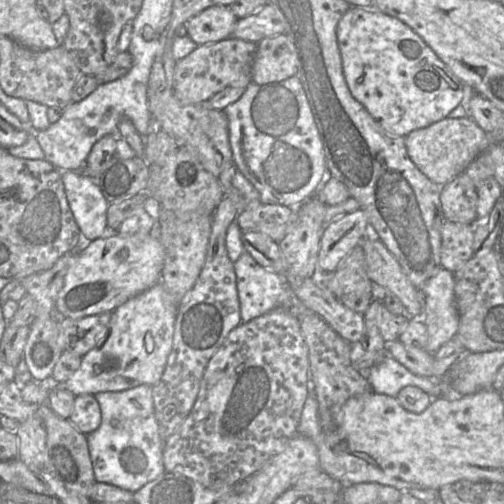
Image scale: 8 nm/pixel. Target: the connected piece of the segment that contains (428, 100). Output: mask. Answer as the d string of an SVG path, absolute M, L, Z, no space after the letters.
M349 8L339 20L336 29L337 43L342 60L342 69L347 86L352 96L364 106L380 128L390 136L407 136L411 131L428 127L444 118L461 103L463 88L461 82L452 74L450 69L438 58L434 51L411 28L397 18L365 8Z

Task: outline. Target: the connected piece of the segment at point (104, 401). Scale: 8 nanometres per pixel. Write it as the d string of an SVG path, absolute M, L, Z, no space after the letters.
M142 384L123 391L94 394L101 410L101 424L87 435L96 482L135 492L165 472L163 439L155 416L152 386Z

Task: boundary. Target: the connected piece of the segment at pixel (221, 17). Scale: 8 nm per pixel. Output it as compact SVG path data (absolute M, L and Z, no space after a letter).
M212 6L185 23L187 36L197 45L209 45L232 36L237 22L230 7Z

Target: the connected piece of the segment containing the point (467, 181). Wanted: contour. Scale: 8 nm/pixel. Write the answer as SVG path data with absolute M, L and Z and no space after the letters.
M466 173L441 186L440 212L449 221L473 225L477 219L476 187Z

